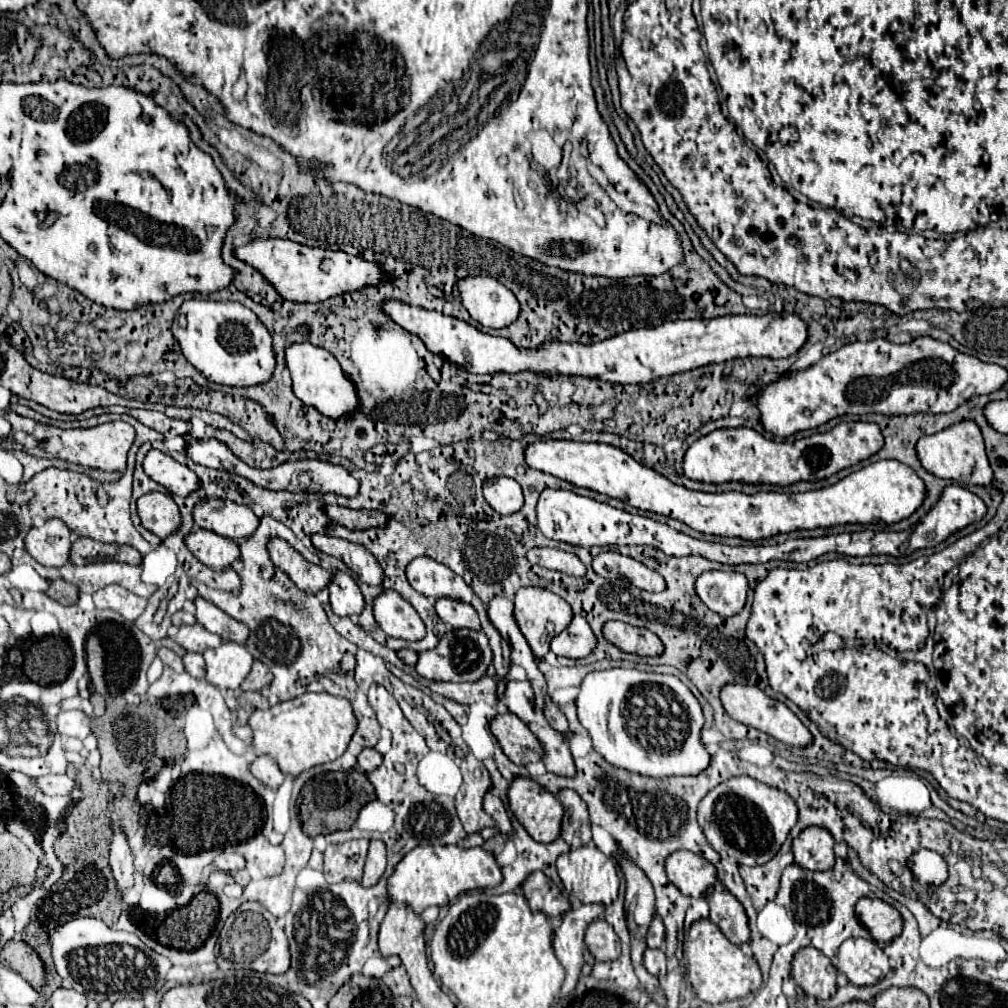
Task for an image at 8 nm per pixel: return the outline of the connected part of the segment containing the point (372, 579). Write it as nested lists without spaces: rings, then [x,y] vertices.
[[[313,535],[313,547],[321,553],[333,555],[337,559],[341,559],[343,563],[347,563],[347,567],[359,575],[361,581],[365,581],[367,585],[375,587],[383,583],[383,569],[377,563],[377,559],[373,557],[373,553],[369,553],[363,545],[345,541],[345,539],[337,539],[337,537],[329,537],[329,535]]]

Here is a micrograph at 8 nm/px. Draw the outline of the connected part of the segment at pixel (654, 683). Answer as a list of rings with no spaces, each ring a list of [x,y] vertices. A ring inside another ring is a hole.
[[[605,669],[589,673],[577,697],[579,723],[589,731],[595,751],[613,767],[663,779],[673,775],[699,775],[711,763],[701,743],[703,709],[695,695],[675,675],[639,669]]]

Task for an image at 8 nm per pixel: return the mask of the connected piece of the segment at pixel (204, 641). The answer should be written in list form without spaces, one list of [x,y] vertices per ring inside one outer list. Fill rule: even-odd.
[[[195,623],[191,627],[179,627],[177,635],[191,635],[191,643],[189,643],[189,651],[197,651],[197,653],[203,653],[205,649],[211,649],[211,647],[219,647],[221,645],[221,637],[207,631],[203,625]]]

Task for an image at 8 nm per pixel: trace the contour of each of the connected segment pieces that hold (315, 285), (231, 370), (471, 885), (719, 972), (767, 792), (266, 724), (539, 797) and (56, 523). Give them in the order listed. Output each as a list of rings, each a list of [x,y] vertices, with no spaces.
[[[253,239],[243,247],[235,249],[235,255],[253,265],[261,275],[289,301],[297,303],[321,303],[329,297],[353,293],[367,285],[381,285],[391,275],[381,267],[381,263],[365,261],[345,251],[329,251],[321,247],[307,247],[285,239]]]
[[[185,301],[179,313],[187,315],[187,327],[173,323],[173,335],[179,341],[187,361],[199,369],[207,381],[229,387],[251,387],[267,383],[275,371],[273,339],[259,317],[237,301]]]
[[[425,845],[409,851],[387,877],[389,901],[397,905],[411,907],[415,913],[431,905],[447,905],[455,895],[469,889],[487,889],[497,887],[503,881],[501,869],[495,863],[495,857],[481,847],[465,849],[459,845]]]
[[[699,919],[685,935],[685,955],[689,961],[689,981],[695,995],[705,1003],[723,1003],[747,997],[761,987],[761,971],[753,955],[747,955],[743,947],[733,945],[721,929],[709,919]]]
[[[733,777],[709,791],[697,811],[699,825],[721,857],[733,857],[741,865],[763,865],[773,859],[789,831],[797,823],[797,805],[781,789],[751,777]]]
[[[305,693],[291,701],[277,703],[265,711],[255,709],[249,717],[255,755],[269,755],[285,775],[299,775],[315,765],[341,757],[357,729],[351,703],[329,693]]]
[[[517,777],[509,785],[509,809],[527,833],[539,843],[551,843],[561,835],[563,807],[559,799],[547,793],[539,783]]]
[[[49,519],[43,527],[33,527],[25,537],[29,555],[45,567],[63,567],[71,551],[69,527],[61,519]]]

